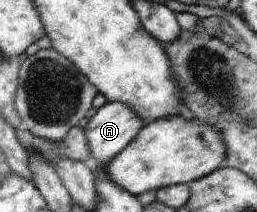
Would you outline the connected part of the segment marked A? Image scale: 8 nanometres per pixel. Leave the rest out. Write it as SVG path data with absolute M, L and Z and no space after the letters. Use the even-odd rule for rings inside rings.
M107 102L98 108L84 127L91 156L98 164L107 164L117 156L145 125L127 104Z

